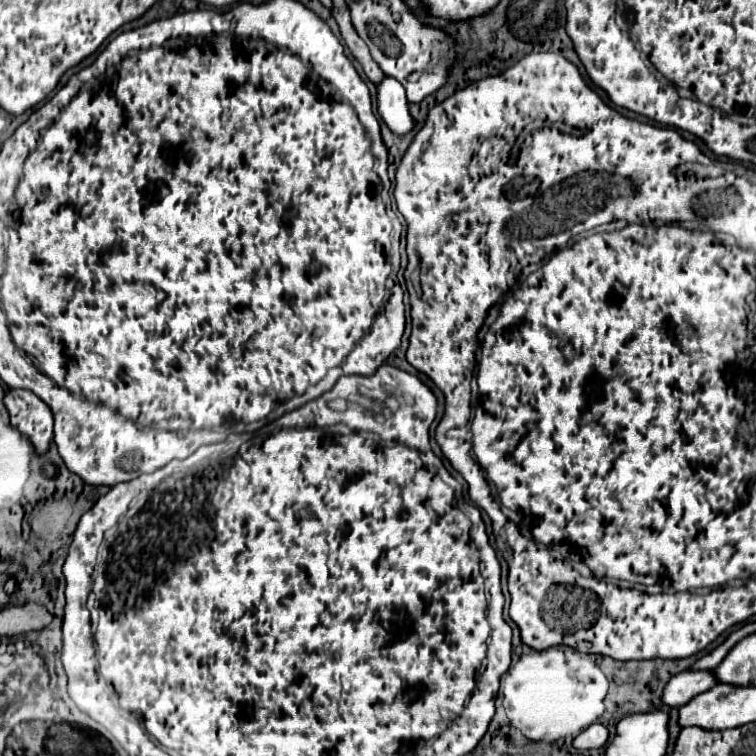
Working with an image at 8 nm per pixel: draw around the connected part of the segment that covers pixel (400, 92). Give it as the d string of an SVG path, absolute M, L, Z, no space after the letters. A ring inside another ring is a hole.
M386 77L378 85L378 111L394 135L402 137L414 129L414 119L410 115L406 91L392 77Z

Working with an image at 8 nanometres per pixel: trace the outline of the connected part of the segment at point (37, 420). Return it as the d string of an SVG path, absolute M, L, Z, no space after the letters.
M26 389L6 391L4 405L10 413L12 427L30 439L36 453L42 455L48 451L50 443L54 441L54 419L50 407Z

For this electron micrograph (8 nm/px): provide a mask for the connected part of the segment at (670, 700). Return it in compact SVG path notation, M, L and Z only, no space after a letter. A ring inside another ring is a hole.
M686 669L668 681L662 701L668 707L682 707L702 691L714 687L714 683L718 683L718 677L712 669Z

